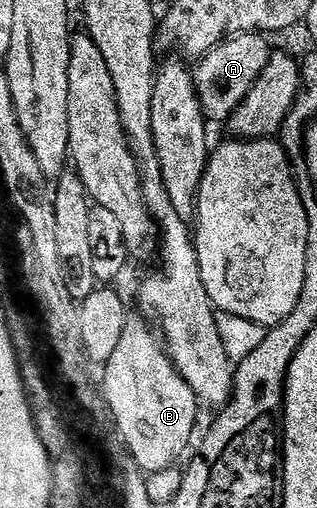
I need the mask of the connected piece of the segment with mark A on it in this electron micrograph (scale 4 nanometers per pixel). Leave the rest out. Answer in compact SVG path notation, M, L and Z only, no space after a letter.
M259 32L237 34L198 59L193 70L195 87L201 100L203 114L212 123L226 123L232 112L241 104L241 100L249 96L249 88L257 84L261 72L265 72L265 64L269 64L273 50L272 47L267 47L263 38L266 37Z

